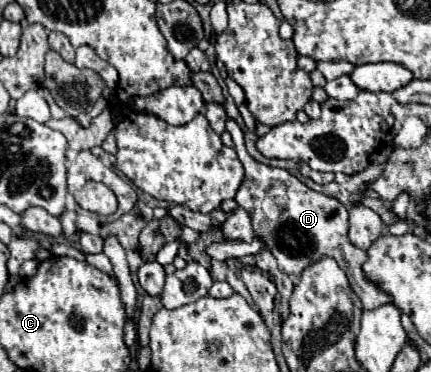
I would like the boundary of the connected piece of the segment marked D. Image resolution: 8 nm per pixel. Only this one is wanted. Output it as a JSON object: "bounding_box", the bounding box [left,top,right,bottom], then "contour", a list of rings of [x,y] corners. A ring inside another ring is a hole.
{"bounding_box":[227,119,393,311],"contour":[[[227,119],[227,131],[231,133],[239,161],[245,167],[245,181],[239,193],[235,195],[235,201],[249,213],[255,235],[265,239],[265,245],[277,259],[279,269],[285,271],[287,275],[301,275],[303,267],[311,263],[311,259],[317,259],[317,255],[331,255],[345,271],[349,285],[361,299],[363,311],[375,309],[377,305],[393,303],[389,293],[381,293],[381,289],[377,289],[373,281],[365,281],[365,273],[361,273],[361,261],[365,261],[365,249],[357,249],[349,241],[347,235],[349,223],[345,205],[339,199],[325,197],[309,189],[289,171],[257,163],[253,157],[249,157],[243,145],[243,131],[233,119]],[[267,193],[273,193],[273,197],[271,195],[267,197]]]}

